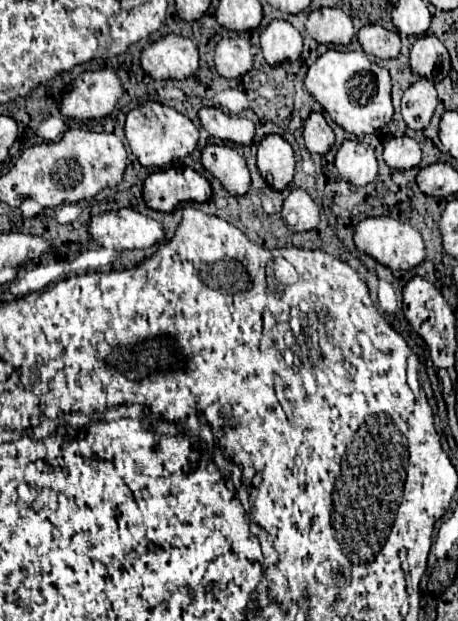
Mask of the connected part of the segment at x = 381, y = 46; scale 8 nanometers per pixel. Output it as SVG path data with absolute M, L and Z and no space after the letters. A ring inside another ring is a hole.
M379 24L365 26L357 34L363 50L375 58L395 58L401 50L401 40L397 32L391 32Z

